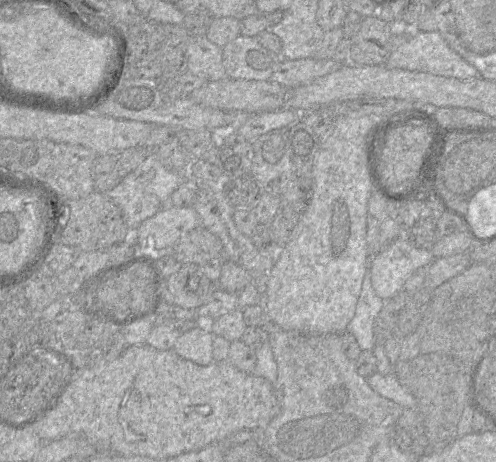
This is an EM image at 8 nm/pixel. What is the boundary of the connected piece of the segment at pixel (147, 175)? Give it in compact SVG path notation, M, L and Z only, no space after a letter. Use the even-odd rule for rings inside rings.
M152 151L134 171L106 194L120 207L133 233L143 221L155 215L162 207L174 207L171 205L171 195L188 177L190 177L189 174L168 169L159 160L156 152Z

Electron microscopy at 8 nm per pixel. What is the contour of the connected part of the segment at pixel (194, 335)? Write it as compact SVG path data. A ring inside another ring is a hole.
M199 324L197 327L181 333L173 350L183 359L207 366L214 361L213 339L214 334L207 324Z

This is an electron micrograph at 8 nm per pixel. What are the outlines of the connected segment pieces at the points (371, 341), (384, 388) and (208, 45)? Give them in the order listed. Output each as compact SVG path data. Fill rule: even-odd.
M367 250L366 271L362 283L362 289L356 305L355 314L346 329L346 332L352 334L355 337L361 350L371 350L371 351L376 346L376 338L373 333L374 322L385 303L385 301L383 301L380 297L376 295L371 284L371 267L375 256L376 255L368 255Z
M376 371L366 380L369 386L384 398L399 404L404 409L417 409L415 397L399 382L394 372L381 374Z
M191 36L187 47L187 70L207 82L222 80L227 77L223 66L222 47L211 42L207 36Z

